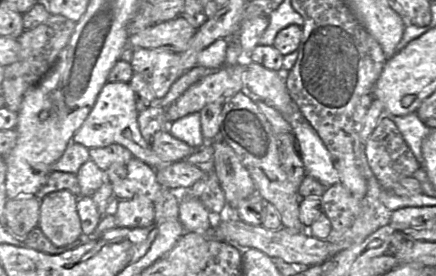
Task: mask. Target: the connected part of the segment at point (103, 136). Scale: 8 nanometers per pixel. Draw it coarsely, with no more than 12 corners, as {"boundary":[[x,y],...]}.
{"boundary":[[106,83],[72,141],[88,150],[119,144],[157,170],[143,139],[134,92]]}

